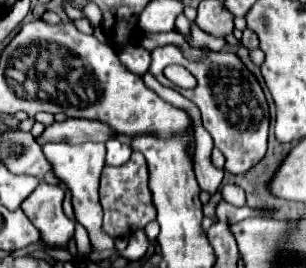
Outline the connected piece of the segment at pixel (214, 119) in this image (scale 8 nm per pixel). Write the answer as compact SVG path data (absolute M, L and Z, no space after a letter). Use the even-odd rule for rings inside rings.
M162 46L152 50L152 64L150 74L168 88L178 90L182 96L186 96L190 102L194 102L202 114L202 126L212 134L214 146L224 154L226 164L224 168L232 174L244 174L254 164L260 162L260 158L266 154L266 140L268 140L268 104L264 98L264 92L258 84L258 80L246 70L246 66L240 62L236 54L222 54L222 52L208 52L208 56L202 62L190 62L182 58L182 52L176 46ZM168 64L180 64L186 70L190 70L198 86L194 90L184 90L174 86L166 76L164 68Z

